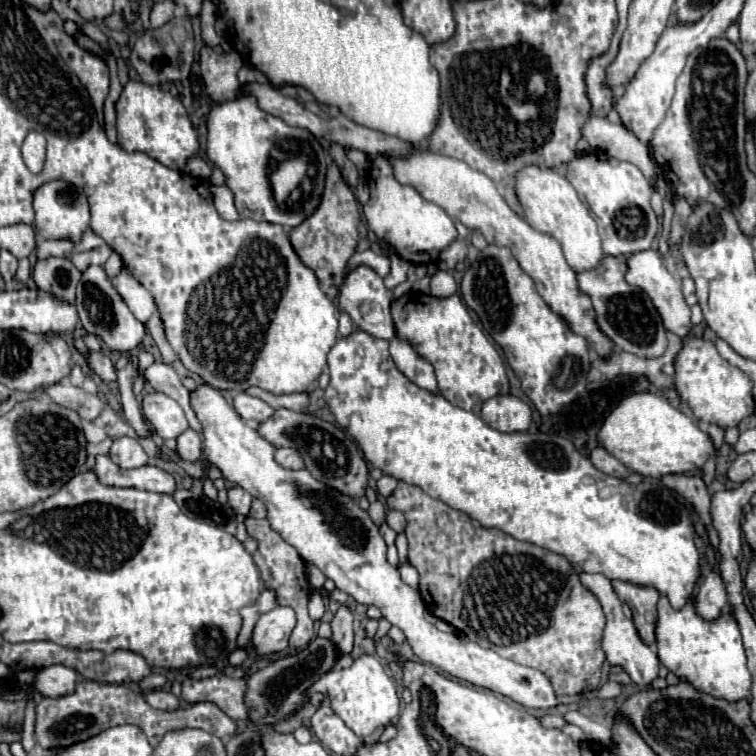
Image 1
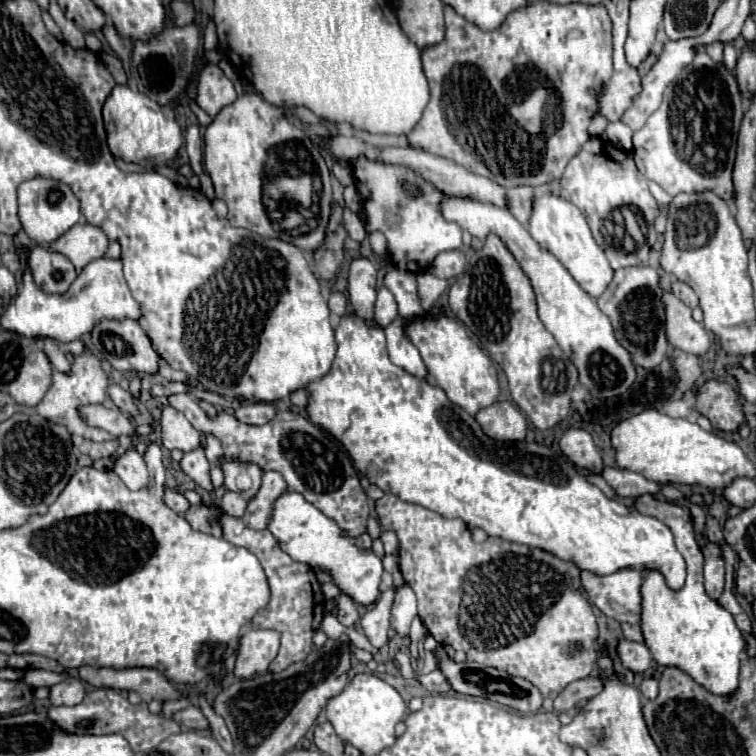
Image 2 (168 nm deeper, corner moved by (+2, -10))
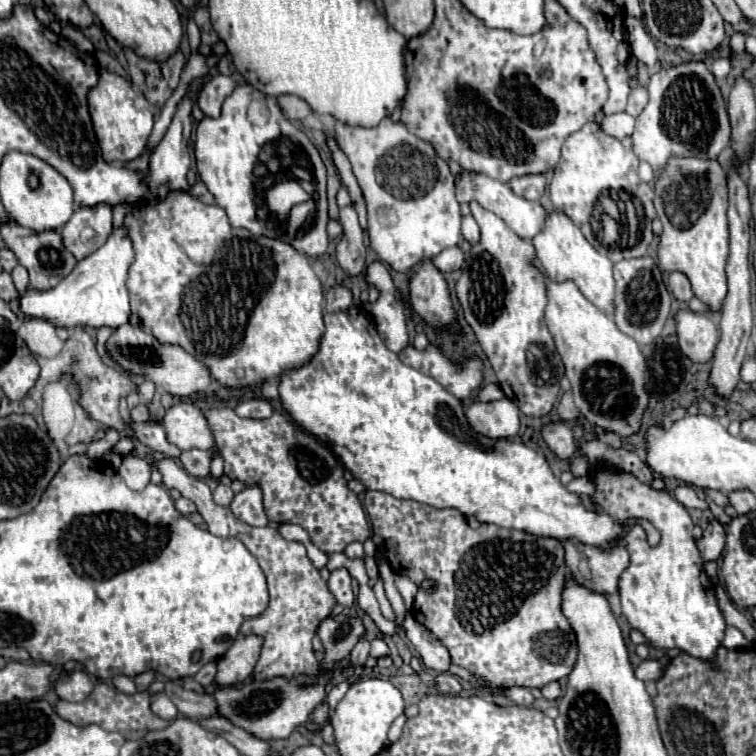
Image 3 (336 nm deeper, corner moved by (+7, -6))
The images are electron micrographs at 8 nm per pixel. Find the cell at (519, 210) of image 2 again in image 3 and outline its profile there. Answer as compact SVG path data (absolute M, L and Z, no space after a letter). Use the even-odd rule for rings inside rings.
M523 175L523 177L511 179L509 187L513 189L515 195L521 195L523 199L529 199L529 201L537 201L545 191L545 179L543 175Z

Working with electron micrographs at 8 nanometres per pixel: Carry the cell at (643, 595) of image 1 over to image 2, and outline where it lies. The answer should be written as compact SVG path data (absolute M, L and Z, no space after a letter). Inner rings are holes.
M620 569L618 573L598 577L590 571L580 573L582 587L590 601L612 619L626 619L630 625L640 623L640 585L642 573L638 569Z

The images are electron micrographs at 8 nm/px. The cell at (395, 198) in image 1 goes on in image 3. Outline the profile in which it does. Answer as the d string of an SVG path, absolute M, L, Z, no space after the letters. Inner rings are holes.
M389 117L377 127L335 125L335 141L353 165L367 203L368 235L381 261L407 273L423 259L433 259L461 239L461 213L455 199L453 175L435 149L411 135Z

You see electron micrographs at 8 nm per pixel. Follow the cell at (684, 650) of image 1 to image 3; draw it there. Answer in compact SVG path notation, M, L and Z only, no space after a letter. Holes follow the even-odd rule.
M599 463L591 477L597 485L595 499L609 515L617 521L643 517L661 531L661 543L653 549L645 543L645 531L641 527L633 527L631 533L625 535L625 547L631 555L631 563L619 579L623 615L633 629L643 633L651 647L661 651L681 649L697 659L705 659L705 663L715 663L717 647L723 645L727 623L691 535L693 521L687 509L669 493L655 491L633 475L607 465Z

